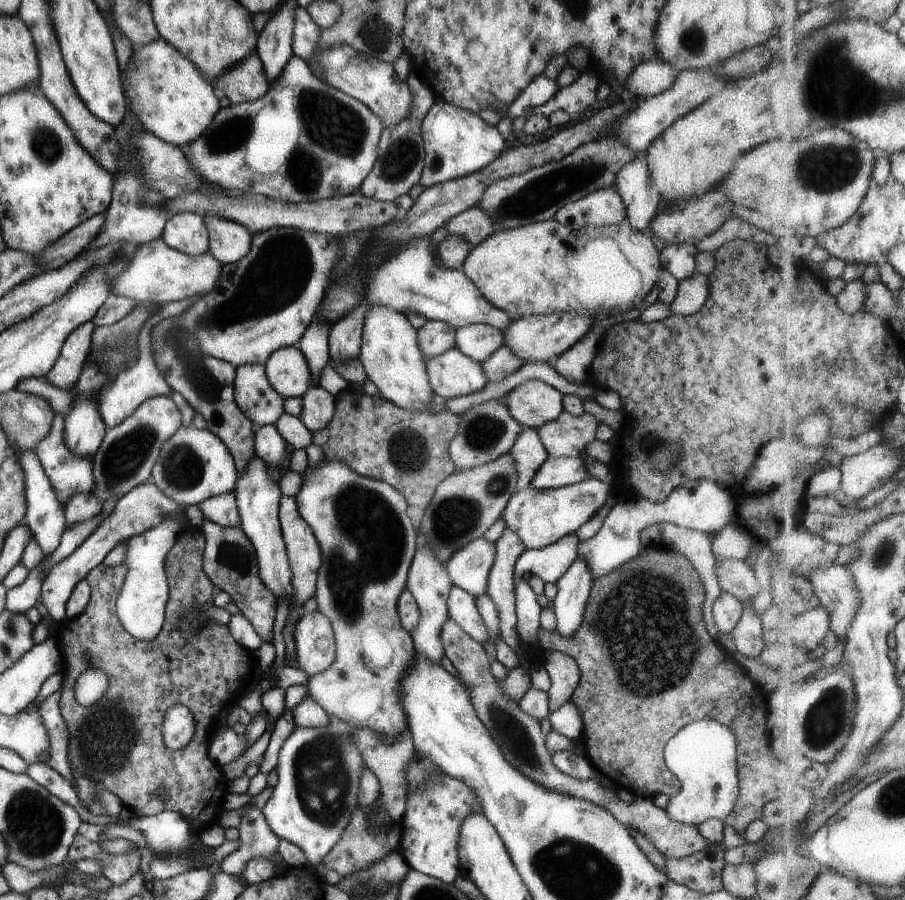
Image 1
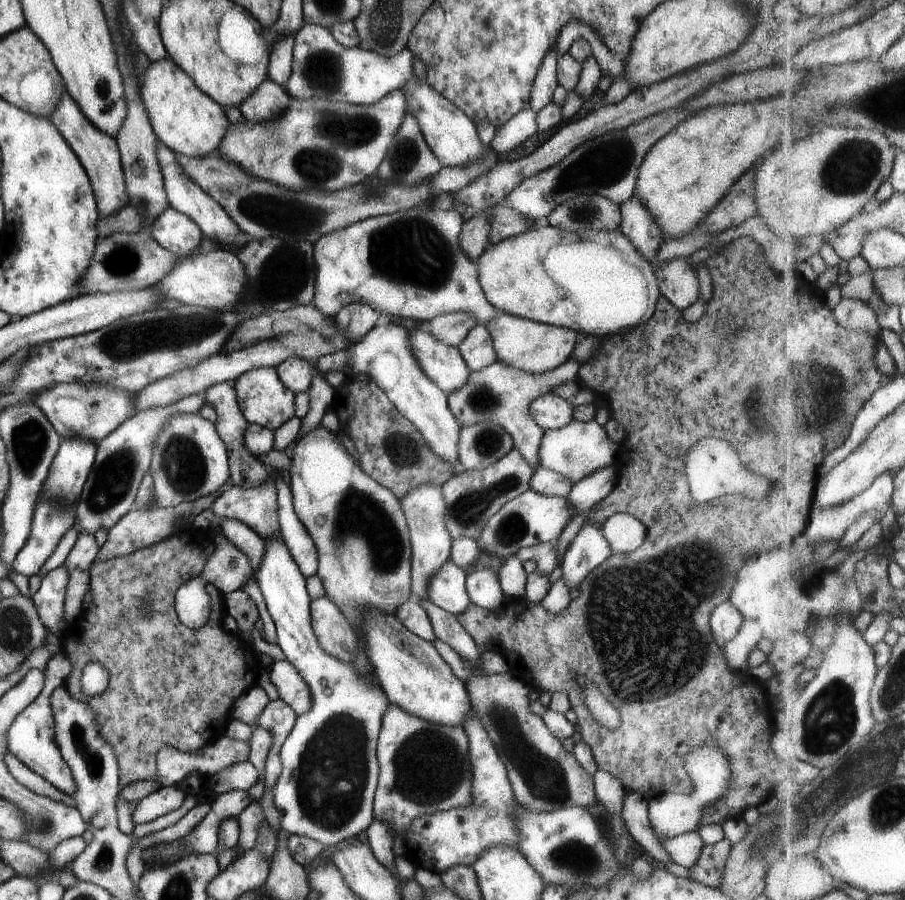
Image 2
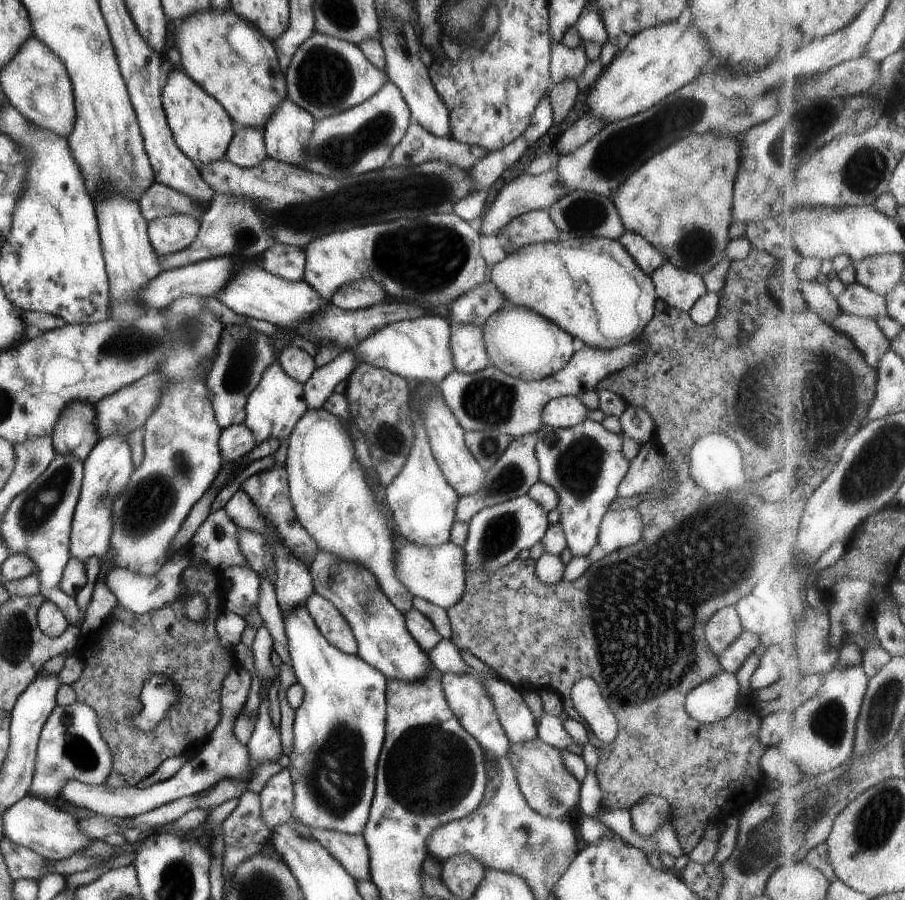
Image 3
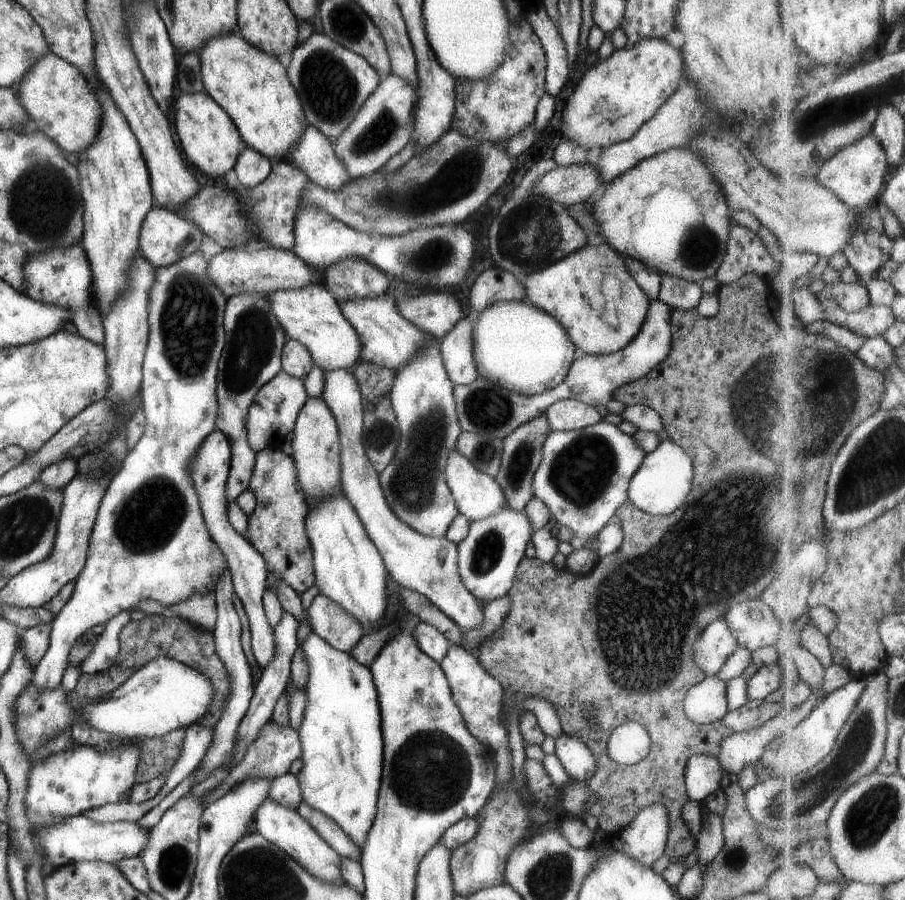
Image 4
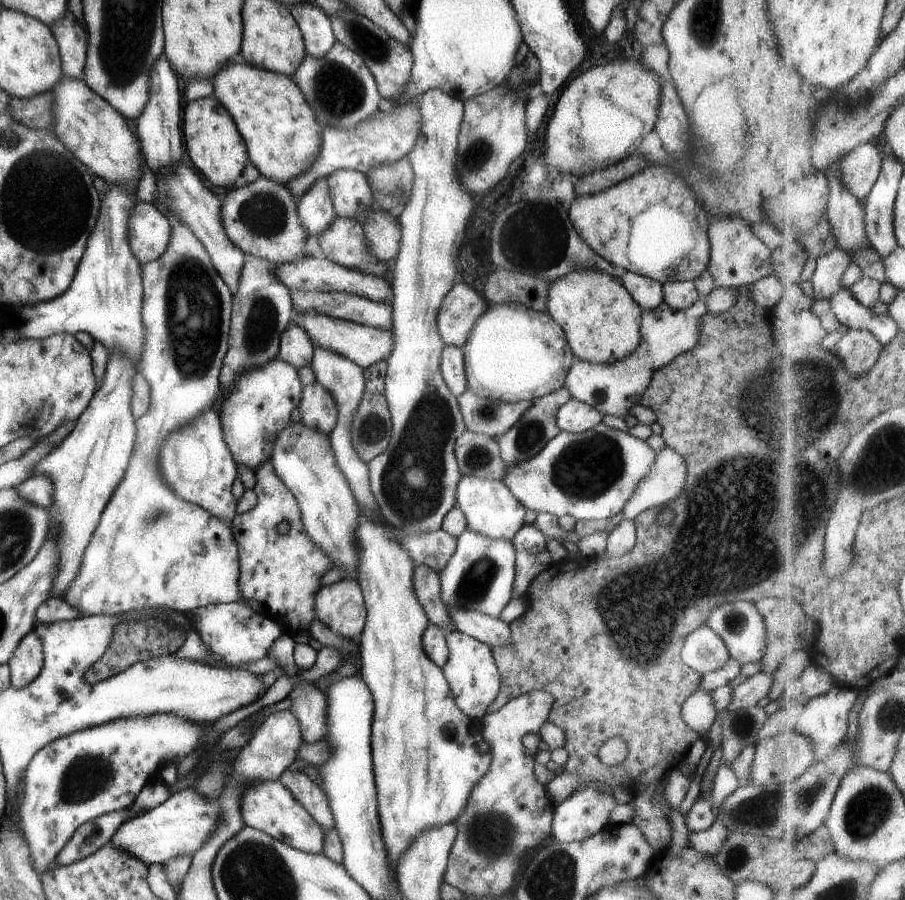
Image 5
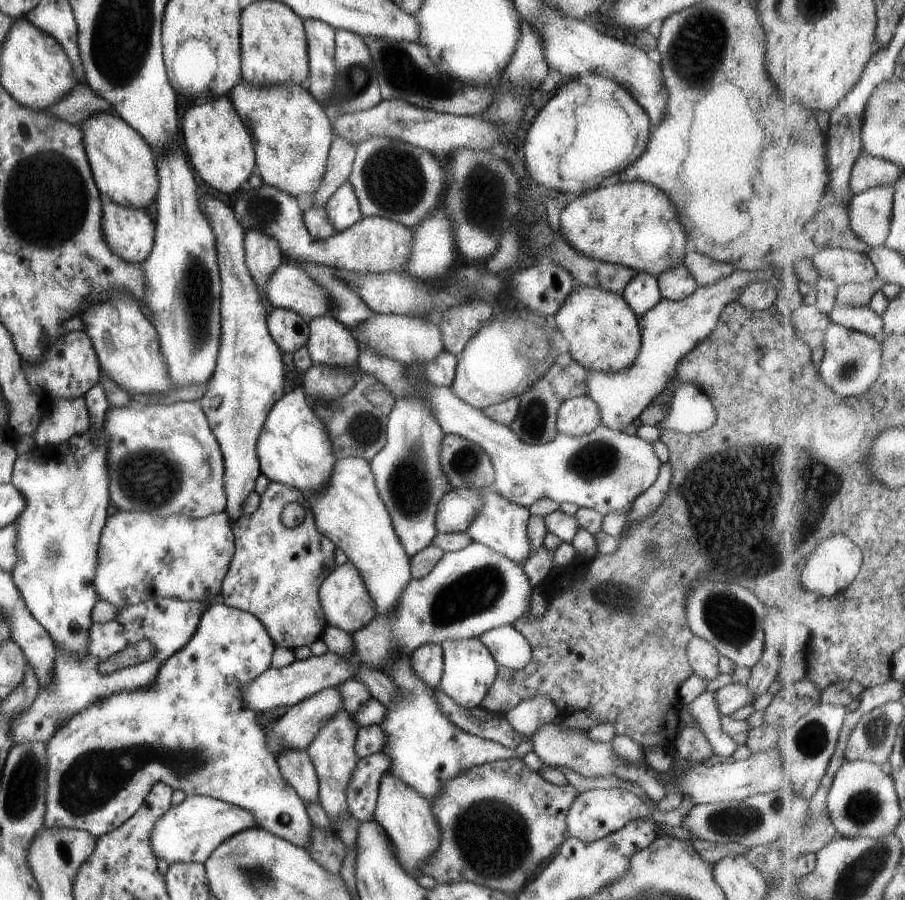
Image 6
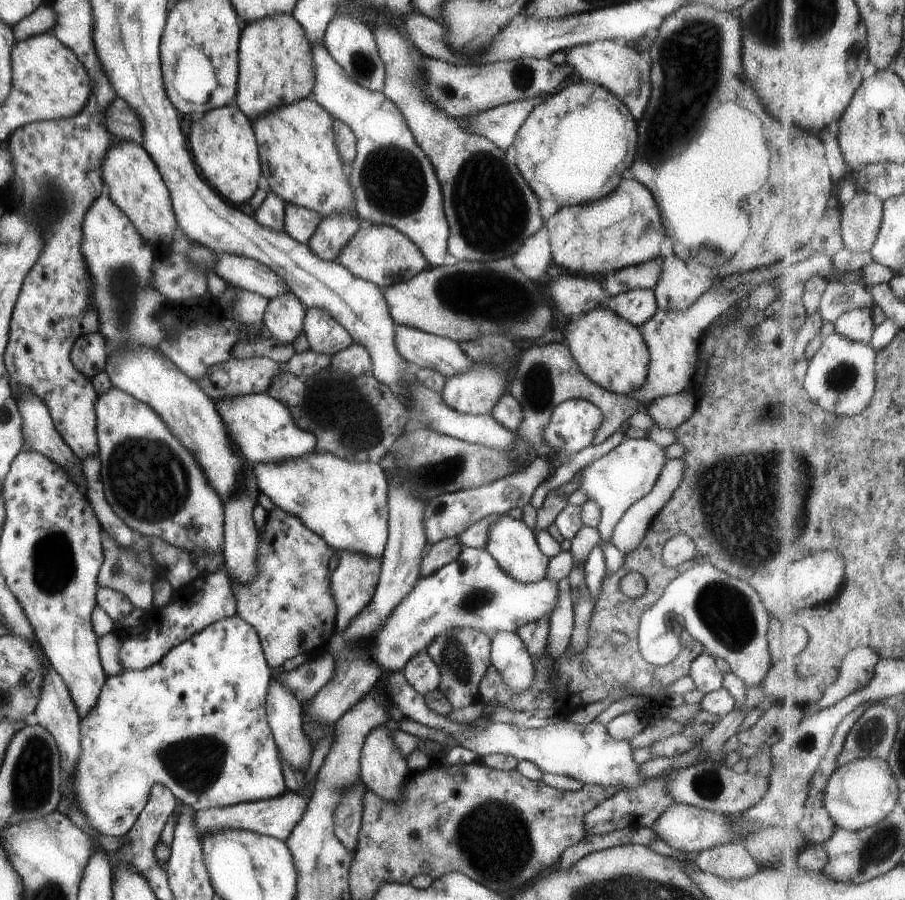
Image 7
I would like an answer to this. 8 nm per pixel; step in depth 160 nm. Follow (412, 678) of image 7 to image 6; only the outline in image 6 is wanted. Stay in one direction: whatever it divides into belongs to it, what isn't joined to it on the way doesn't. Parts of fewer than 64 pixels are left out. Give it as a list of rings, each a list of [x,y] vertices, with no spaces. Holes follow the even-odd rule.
[[[437,643],[422,644],[411,654],[413,674],[421,678],[426,686],[437,689],[442,675],[442,646]]]

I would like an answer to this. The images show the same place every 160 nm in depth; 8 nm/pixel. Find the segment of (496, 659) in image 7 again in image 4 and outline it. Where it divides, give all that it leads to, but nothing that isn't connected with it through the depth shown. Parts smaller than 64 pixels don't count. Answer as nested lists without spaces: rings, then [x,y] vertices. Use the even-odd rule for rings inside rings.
[[[345,369],[324,370],[321,389],[323,402],[329,407],[338,428],[340,444],[340,485],[342,494],[359,517],[369,540],[381,555],[386,574],[401,588],[426,596],[447,618],[462,629],[474,629],[483,620],[483,611],[476,598],[465,588],[458,573],[456,544],[443,537],[420,535],[402,523],[391,512],[378,481],[378,472],[365,454],[360,434],[362,402],[357,381]]]

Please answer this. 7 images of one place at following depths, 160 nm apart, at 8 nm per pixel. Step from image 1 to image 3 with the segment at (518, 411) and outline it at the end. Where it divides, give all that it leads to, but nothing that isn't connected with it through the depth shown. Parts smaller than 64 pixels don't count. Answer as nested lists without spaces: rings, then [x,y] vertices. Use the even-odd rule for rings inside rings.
[[[565,395],[545,404],[540,420],[542,425],[549,426],[550,429],[568,428],[586,420],[587,410],[577,397]]]

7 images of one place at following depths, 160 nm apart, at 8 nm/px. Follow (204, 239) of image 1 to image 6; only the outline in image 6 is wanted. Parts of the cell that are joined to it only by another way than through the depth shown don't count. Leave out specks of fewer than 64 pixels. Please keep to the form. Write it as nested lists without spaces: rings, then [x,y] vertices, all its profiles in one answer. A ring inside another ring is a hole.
[[[113,201],[103,204],[100,210],[102,235],[108,250],[122,261],[139,264],[152,249],[154,241],[154,224],[147,213],[147,208],[121,206]]]

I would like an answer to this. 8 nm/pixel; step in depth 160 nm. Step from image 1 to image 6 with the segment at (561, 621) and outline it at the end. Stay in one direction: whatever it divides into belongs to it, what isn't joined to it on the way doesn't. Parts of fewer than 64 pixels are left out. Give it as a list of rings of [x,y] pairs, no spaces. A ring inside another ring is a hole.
[[[429,387],[424,392],[424,400],[428,403],[435,420],[440,424],[444,434],[454,434],[473,441],[481,446],[490,458],[494,479],[489,485],[504,499],[522,507],[528,507],[539,498],[549,498],[556,503],[573,503],[579,507],[589,507],[607,513],[627,513],[633,500],[647,490],[655,480],[660,465],[652,444],[641,440],[637,435],[629,436],[622,431],[608,429],[597,425],[589,434],[570,437],[557,433],[549,442],[542,445],[528,445],[521,442],[513,434],[508,425],[502,425],[487,418],[479,409],[459,400],[449,387]]]

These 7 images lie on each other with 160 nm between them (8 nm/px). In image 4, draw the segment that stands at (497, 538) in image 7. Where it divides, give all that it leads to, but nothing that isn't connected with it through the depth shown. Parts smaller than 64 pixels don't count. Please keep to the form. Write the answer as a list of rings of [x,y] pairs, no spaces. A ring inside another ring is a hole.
[[[453,449],[446,458],[444,468],[446,485],[453,495],[457,510],[469,522],[476,521],[496,513],[507,506],[501,487],[493,477],[478,471],[457,449]]]

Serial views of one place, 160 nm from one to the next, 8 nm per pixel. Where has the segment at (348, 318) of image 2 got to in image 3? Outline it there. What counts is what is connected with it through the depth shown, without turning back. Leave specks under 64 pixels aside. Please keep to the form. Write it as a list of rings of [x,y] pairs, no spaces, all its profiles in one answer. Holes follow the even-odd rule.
[[[361,278],[335,290],[329,298],[329,303],[341,310],[365,310],[373,304],[386,301],[385,296],[381,286],[377,286],[371,278]]]

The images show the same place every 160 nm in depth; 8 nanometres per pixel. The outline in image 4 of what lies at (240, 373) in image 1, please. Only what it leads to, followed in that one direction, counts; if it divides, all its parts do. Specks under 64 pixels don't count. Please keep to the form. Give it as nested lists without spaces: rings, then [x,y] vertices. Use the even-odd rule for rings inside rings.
[[[279,369],[257,389],[245,417],[246,441],[253,454],[263,448],[280,448],[285,434],[293,430],[297,411],[306,397],[302,380],[289,376],[283,369]]]

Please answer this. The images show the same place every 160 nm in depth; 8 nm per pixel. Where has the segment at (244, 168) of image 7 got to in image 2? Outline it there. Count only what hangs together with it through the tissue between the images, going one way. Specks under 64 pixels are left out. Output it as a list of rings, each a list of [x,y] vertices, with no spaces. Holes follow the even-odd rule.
[[[169,56],[150,61],[144,70],[139,94],[156,138],[166,147],[169,147],[175,153],[188,157],[204,157],[205,155],[215,154],[218,142],[223,138],[226,128],[229,126],[225,108],[209,98],[204,92],[201,92],[189,76]]]

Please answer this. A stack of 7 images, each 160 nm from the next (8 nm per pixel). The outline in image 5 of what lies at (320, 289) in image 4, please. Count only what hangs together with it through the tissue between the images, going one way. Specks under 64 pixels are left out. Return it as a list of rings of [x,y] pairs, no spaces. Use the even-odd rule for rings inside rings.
[[[293,309],[291,321],[309,335],[313,346],[330,350],[332,353],[341,354],[342,357],[349,358],[350,361],[358,364],[362,369],[380,360],[385,360],[394,347],[392,328],[383,330],[381,327],[375,328],[367,325],[358,325],[351,321],[334,319],[325,315],[313,315],[308,311],[299,313],[296,309]]]

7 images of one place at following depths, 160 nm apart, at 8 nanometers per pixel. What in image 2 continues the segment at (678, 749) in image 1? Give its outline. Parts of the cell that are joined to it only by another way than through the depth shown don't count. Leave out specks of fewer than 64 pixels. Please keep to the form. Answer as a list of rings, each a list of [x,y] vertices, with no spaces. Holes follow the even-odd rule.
[[[697,744],[693,746],[687,754],[681,758],[681,766],[687,772],[691,780],[691,792],[689,794],[665,793],[655,797],[647,804],[647,816],[651,829],[659,838],[671,838],[685,832],[695,831],[701,818],[701,810],[713,806],[724,798],[731,784],[731,766],[727,756],[721,752],[719,746],[715,744]]]

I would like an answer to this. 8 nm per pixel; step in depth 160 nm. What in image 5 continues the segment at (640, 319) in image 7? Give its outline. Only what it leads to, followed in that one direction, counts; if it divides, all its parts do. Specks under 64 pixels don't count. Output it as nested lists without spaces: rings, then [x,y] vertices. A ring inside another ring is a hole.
[[[623,271],[618,279],[643,311],[653,310],[663,302],[660,282],[629,271]]]

